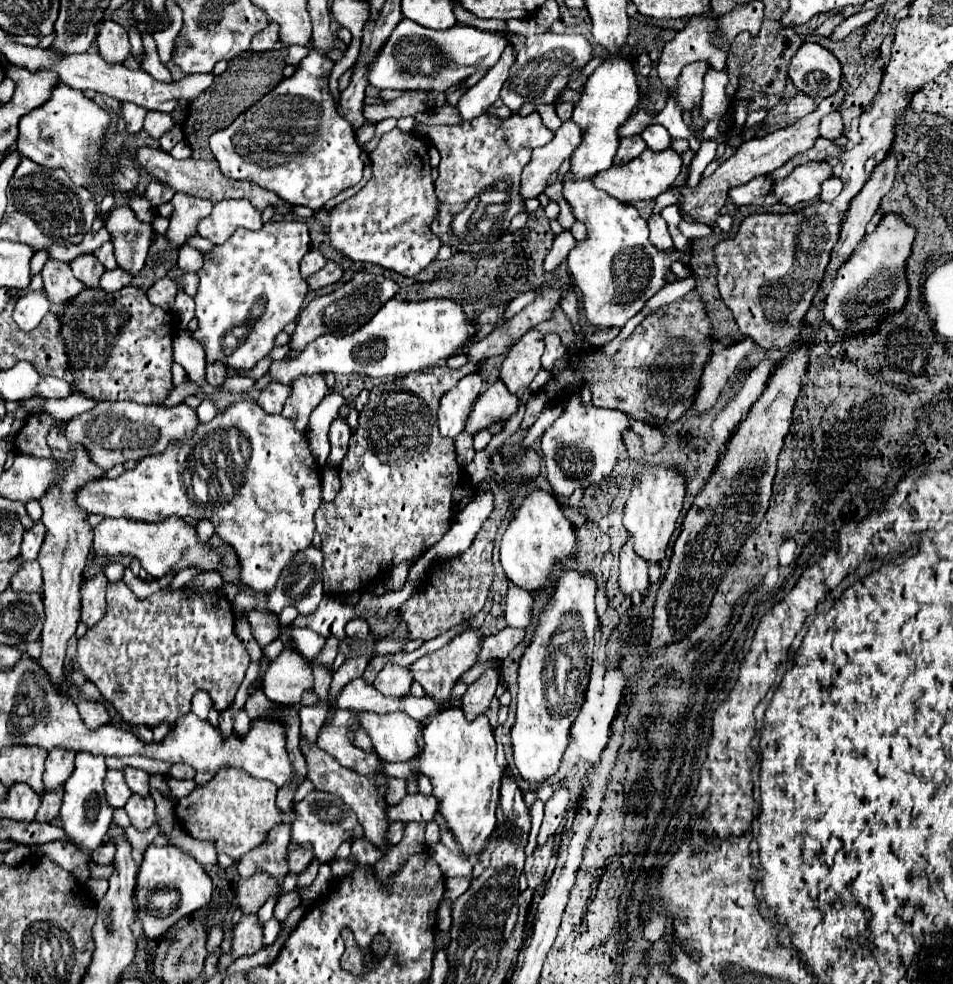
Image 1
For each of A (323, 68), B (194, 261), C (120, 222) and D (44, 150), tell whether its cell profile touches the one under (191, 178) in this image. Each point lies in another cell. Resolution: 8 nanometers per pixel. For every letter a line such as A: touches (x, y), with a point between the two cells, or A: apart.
A: touches (252, 182)
B: apart
C: apart
D: touches (136, 162)

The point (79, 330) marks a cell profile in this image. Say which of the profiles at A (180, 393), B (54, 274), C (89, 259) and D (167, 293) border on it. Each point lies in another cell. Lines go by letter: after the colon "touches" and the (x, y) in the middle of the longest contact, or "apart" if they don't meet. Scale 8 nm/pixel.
A: touches (167, 396)
B: touches (72, 297)
C: touches (91, 287)
D: touches (155, 304)

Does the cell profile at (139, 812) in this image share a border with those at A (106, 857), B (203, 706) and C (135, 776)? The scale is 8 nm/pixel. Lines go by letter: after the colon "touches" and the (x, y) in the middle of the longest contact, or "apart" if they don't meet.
A: apart
B: apart
C: touches (141, 795)

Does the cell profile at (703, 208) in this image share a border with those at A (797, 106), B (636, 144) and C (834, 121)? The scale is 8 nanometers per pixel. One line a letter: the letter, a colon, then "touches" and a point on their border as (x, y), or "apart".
A: touches (808, 113)
B: apart
C: touches (823, 117)

